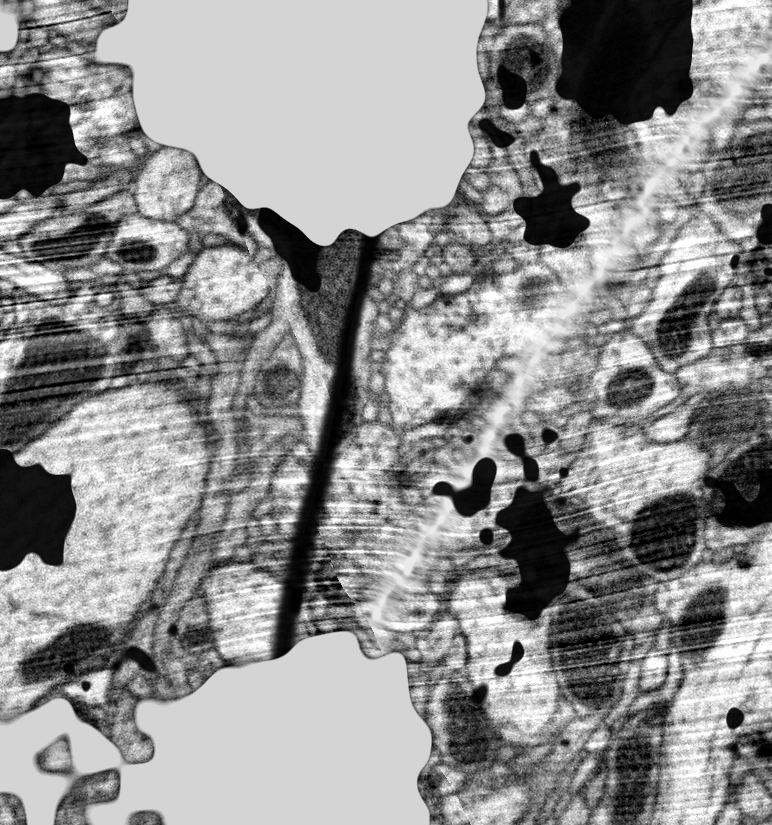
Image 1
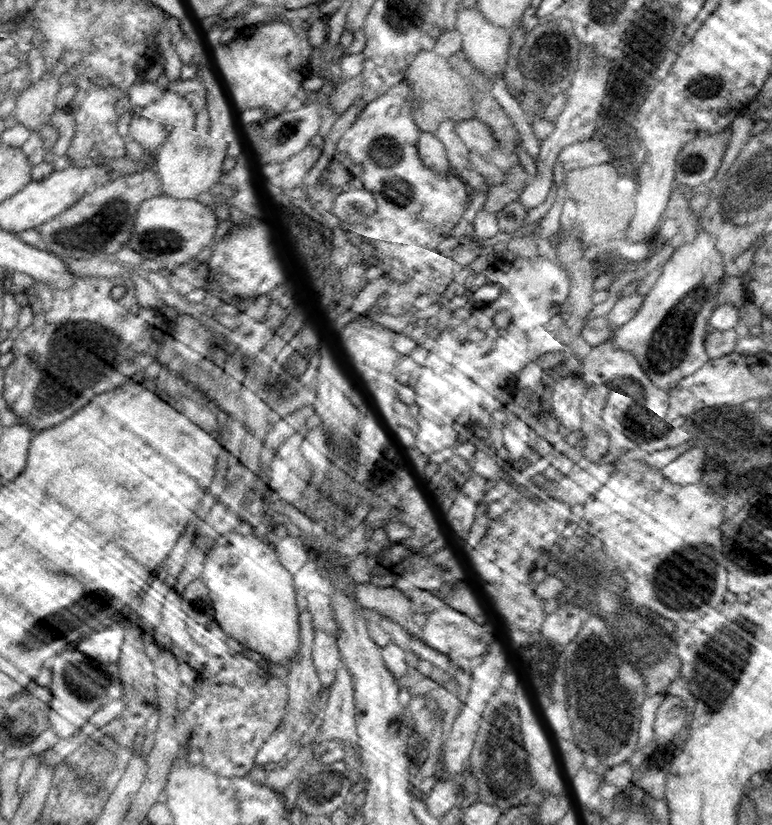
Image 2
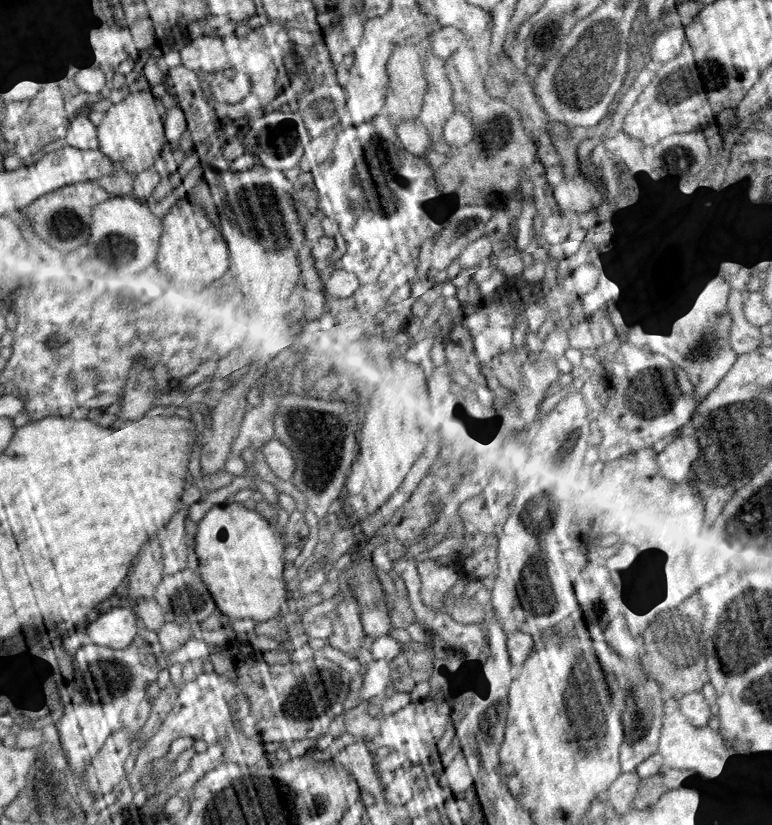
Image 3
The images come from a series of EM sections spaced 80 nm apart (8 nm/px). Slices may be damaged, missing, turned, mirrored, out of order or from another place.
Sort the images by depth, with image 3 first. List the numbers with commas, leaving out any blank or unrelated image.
3, 2, 1

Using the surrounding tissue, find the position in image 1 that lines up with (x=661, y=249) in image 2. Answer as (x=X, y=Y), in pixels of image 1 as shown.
(x=661, y=239)

